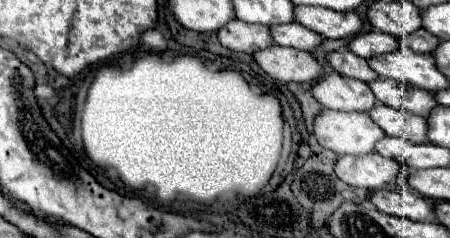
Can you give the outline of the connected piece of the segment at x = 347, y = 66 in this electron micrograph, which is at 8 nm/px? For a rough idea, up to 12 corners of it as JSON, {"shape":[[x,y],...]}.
{"shape":[[341,48],[327,54],[343,76],[363,82],[379,76],[365,58]]}

